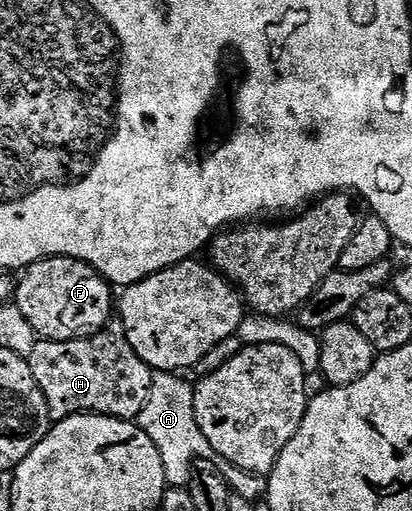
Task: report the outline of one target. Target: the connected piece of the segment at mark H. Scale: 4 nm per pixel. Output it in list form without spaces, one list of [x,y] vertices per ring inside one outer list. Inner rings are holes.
[[[101,330],[77,340],[37,339],[33,352],[26,359],[34,374],[34,382],[38,382],[46,398],[53,421],[81,414],[113,416],[119,420],[135,421],[150,398],[153,370],[135,353],[123,335],[115,336],[112,330]]]

